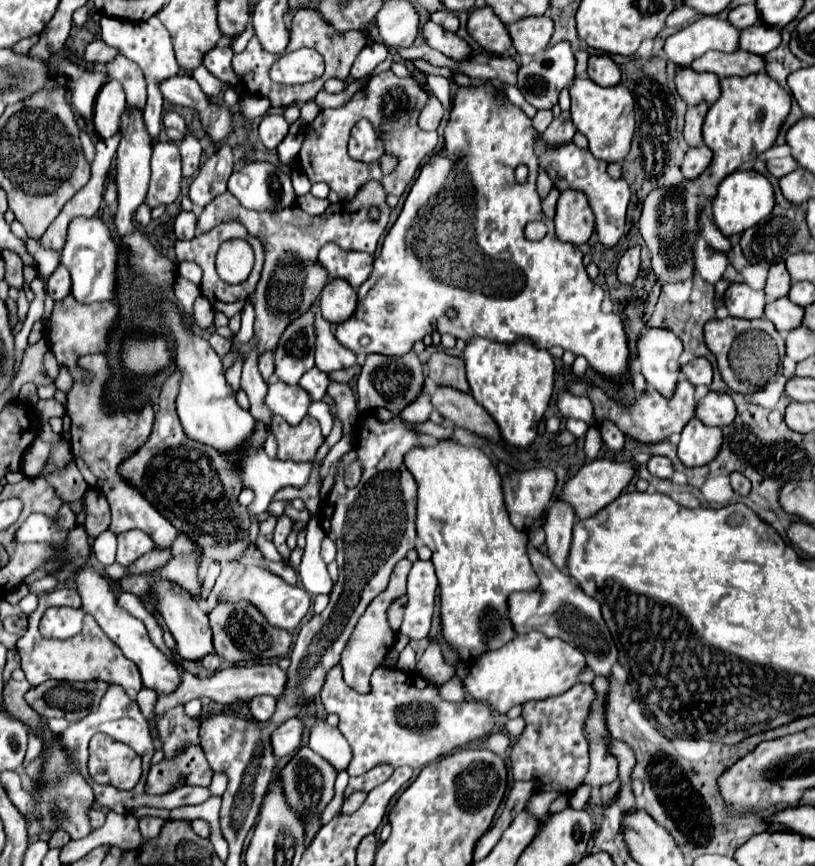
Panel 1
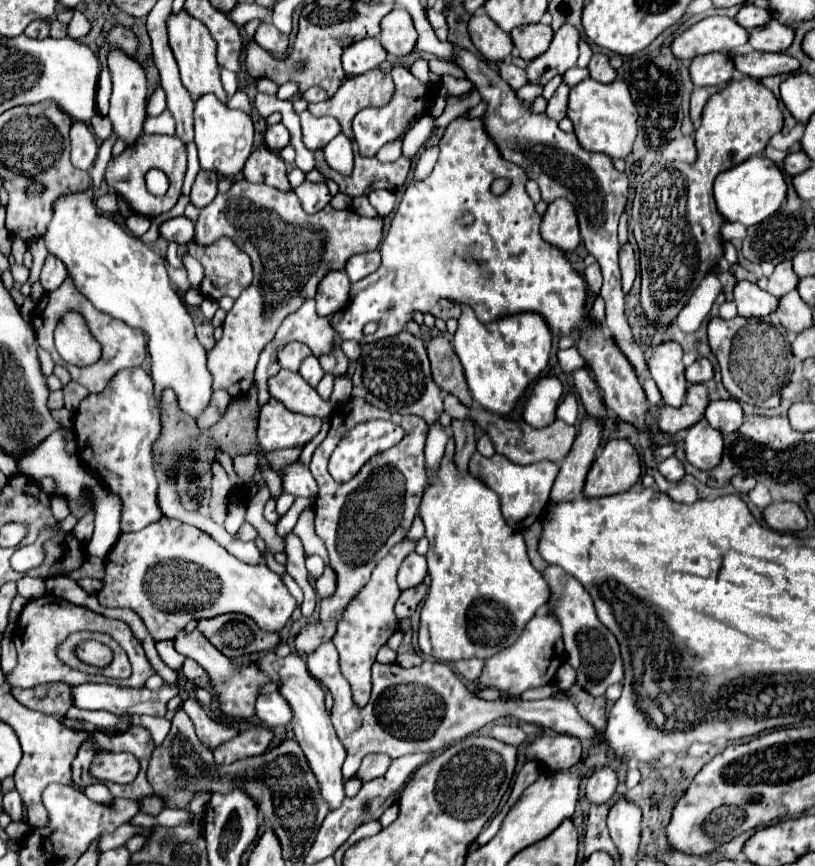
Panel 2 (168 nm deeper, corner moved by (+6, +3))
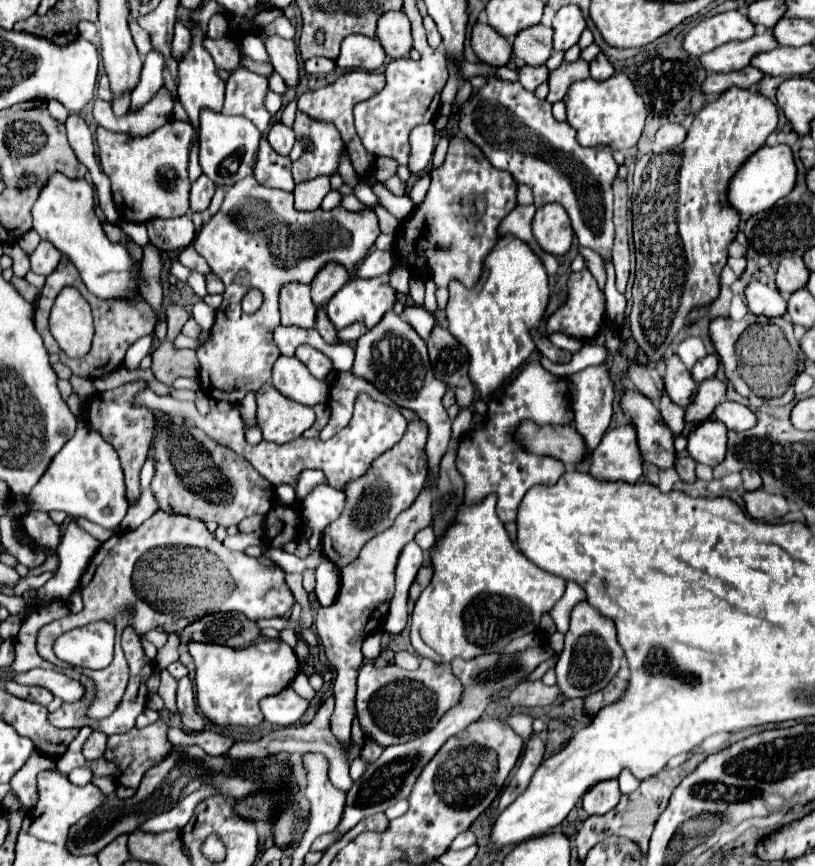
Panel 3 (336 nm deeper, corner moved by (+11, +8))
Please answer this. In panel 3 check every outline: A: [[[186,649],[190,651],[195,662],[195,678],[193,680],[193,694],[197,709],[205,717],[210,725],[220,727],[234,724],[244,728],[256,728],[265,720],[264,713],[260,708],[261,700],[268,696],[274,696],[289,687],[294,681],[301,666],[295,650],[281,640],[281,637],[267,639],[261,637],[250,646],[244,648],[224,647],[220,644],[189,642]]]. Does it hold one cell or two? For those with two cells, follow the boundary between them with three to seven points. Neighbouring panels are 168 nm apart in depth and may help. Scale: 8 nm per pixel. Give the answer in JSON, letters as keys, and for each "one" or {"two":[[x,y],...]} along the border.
{"A":"one"}

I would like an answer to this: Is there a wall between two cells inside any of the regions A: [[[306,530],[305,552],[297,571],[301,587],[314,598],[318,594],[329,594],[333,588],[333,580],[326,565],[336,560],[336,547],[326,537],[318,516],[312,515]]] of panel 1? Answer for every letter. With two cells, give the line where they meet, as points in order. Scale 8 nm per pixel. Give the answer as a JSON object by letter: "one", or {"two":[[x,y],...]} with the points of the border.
{"A":{"two":[[326,537],[320,543],[319,549],[320,557],[325,565]]}}

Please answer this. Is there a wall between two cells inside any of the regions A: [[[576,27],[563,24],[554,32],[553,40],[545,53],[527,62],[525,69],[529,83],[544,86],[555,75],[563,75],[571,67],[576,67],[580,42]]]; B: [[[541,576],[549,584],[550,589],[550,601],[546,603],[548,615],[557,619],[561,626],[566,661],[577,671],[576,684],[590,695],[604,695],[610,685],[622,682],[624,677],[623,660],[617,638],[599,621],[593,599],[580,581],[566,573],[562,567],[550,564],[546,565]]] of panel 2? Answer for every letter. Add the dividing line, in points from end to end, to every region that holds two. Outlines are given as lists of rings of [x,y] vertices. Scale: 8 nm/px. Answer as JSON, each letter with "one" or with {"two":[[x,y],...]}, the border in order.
{"A":"one","B":"one"}

